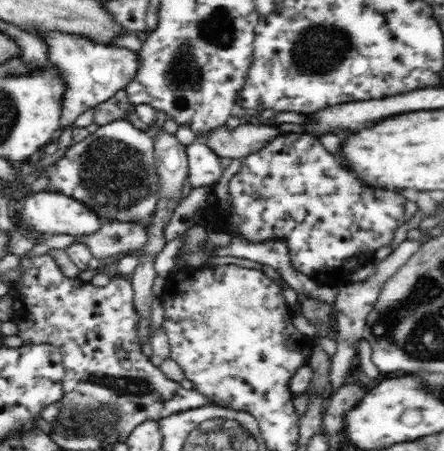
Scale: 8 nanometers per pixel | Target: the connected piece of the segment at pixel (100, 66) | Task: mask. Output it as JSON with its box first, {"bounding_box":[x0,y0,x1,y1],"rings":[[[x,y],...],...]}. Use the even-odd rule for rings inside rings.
{"bounding_box":[39,31,138,133],"rings":[[[46,31],[39,34],[49,45],[49,63],[56,66],[66,83],[63,109],[58,128],[61,133],[88,109],[95,108],[113,98],[119,90],[124,90],[138,72],[138,54],[127,48],[104,46],[97,42],[80,38],[76,34],[60,31]]]}

